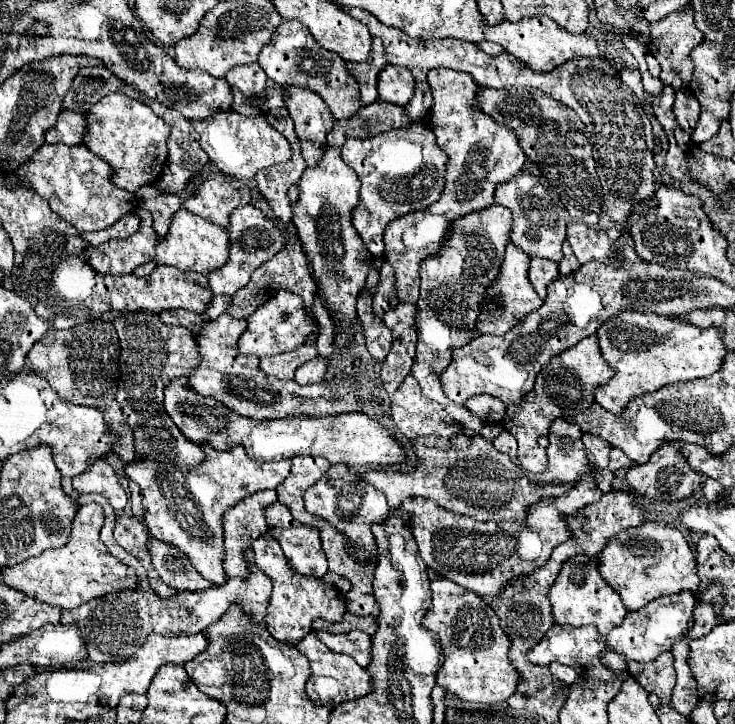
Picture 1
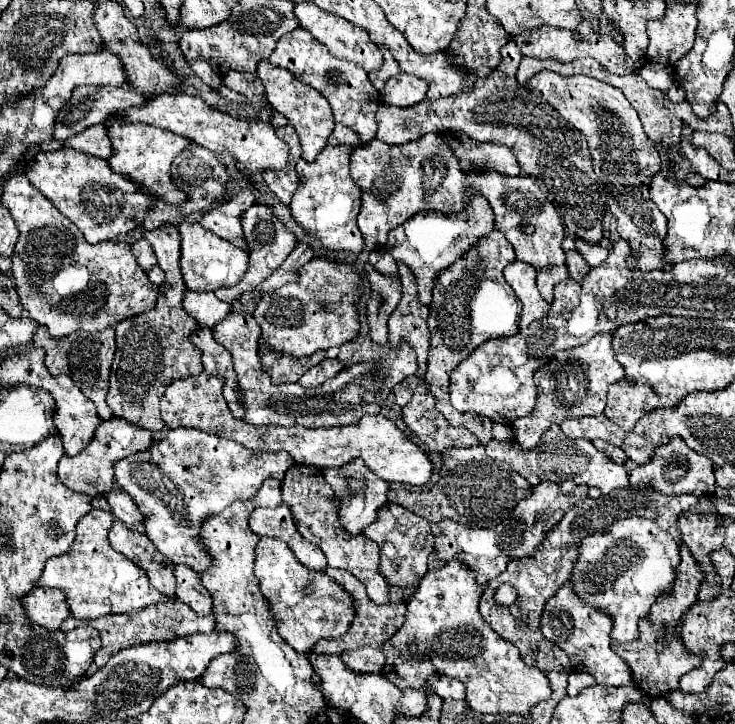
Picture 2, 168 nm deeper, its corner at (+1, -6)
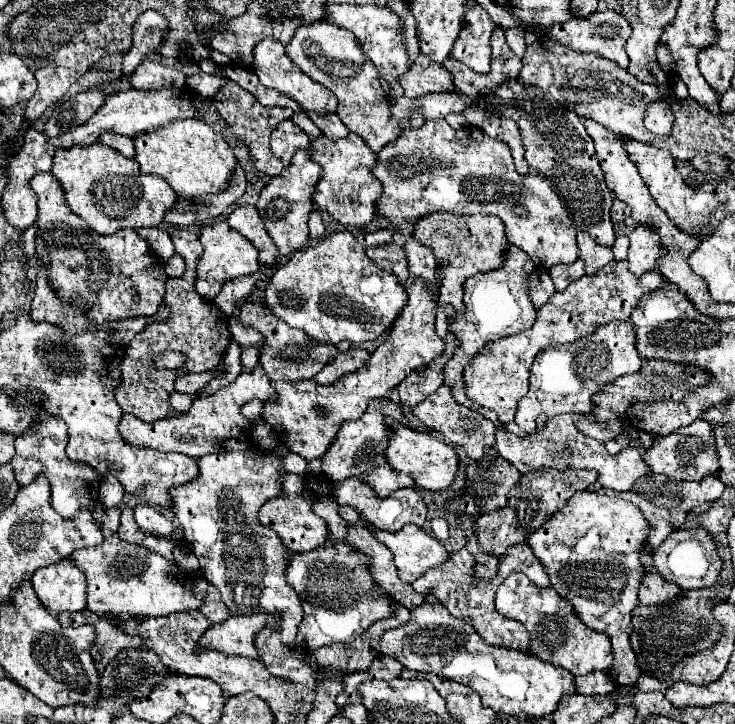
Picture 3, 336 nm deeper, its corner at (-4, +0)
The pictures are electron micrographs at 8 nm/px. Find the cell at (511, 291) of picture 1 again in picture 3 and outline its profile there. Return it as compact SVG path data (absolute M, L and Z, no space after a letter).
M533 270L529 274L529 296L531 296L531 302L535 304L535 310L539 310L543 304L549 302L549 298L555 294L555 288L553 288L553 282L549 278L549 272L547 270Z

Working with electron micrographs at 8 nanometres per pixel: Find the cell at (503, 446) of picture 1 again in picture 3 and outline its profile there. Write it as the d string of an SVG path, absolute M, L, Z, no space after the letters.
M571 414L549 418L547 424L539 432L535 432L535 434L531 434L527 438L519 438L519 436L513 436L513 434L497 428L497 432L495 432L495 448L503 458L511 460L511 464L523 474L533 472L533 470L543 470L543 468L555 468L555 470L591 468L591 470L595 470L599 474L597 482L603 488L613 488L613 490L619 490L619 492L631 490L633 482L649 472L647 464L643 462L643 458L639 454L639 448L629 446L623 452L613 456L613 454L609 454L605 450L605 446L601 442L581 434L573 424Z

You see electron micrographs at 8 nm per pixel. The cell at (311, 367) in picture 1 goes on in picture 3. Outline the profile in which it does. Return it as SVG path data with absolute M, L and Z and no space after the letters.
M353 346L347 352L339 352L339 356L335 356L335 360L331 360L331 364L327 364L327 368L323 368L319 374L315 374L313 380L321 386L329 386L329 384L337 382L343 374L359 370L367 358L369 358L367 350Z

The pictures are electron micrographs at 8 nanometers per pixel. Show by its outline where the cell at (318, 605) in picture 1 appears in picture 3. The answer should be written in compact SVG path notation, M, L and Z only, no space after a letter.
M333 496L315 500L313 510L327 522L329 538L323 548L313 552L293 552L287 562L287 584L299 594L303 620L297 632L297 644L307 652L315 652L325 644L351 644L355 636L365 632L373 622L391 614L389 598L377 586L367 570L367 556L359 556L346 542L347 522L337 512Z

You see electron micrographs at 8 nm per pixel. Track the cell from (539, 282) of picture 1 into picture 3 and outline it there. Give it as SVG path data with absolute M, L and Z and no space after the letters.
M575 260L573 264L559 264L559 266L553 266L549 270L549 276L551 276L557 292L563 292L573 280L581 278L583 274L585 274L583 260Z

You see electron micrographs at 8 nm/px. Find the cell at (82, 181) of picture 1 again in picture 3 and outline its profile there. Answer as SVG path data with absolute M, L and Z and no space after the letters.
M103 144L57 148L51 174L59 180L71 212L81 216L93 232L103 236L121 228L137 230L159 226L165 210L177 202L175 192L161 176L141 174L135 160L125 158L117 150Z

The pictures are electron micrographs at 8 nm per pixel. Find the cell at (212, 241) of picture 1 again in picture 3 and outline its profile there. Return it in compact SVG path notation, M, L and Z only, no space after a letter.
M213 222L213 224L199 226L199 240L203 246L203 256L197 262L195 290L207 300L213 300L221 292L221 288L227 280L233 280L239 276L249 276L259 268L257 248L247 238L243 238L239 232L229 228L225 222Z

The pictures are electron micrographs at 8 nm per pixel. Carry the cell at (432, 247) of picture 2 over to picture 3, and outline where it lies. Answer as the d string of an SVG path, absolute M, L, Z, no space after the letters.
M433 212L417 220L411 236L419 240L419 244L431 248L435 252L437 262L443 260L443 280L439 286L439 307L435 320L435 330L440 338L444 338L448 332L447 317L443 308L451 304L457 312L463 312L463 282L469 276L475 276L477 272L487 272L501 266L503 252L509 244L503 222L491 214L483 216L455 216L447 212Z

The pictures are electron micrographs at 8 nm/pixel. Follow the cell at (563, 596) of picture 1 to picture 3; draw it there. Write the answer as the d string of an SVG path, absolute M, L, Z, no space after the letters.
M513 572L505 578L505 582L497 588L495 596L495 608L499 614L519 620L525 624L527 632L531 634L531 652L555 666L567 668L571 674L589 674L595 670L609 672L613 664L611 656L611 640L609 636L603 636L603 632L595 632L587 628L575 612L571 612L571 604L563 600L555 590L547 588L541 590L535 584L527 582L527 576L523 572Z

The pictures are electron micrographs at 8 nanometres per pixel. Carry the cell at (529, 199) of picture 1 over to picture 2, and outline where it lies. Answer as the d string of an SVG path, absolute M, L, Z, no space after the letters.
M424 134L416 142L400 146L390 146L374 138L370 144L354 148L350 156L350 172L354 182L362 188L358 228L368 250L384 246L388 232L404 224L410 216L424 210L454 214L466 208L472 194L480 194L490 202L496 230L504 232L506 240L514 246L518 260L528 262L538 270L546 266L562 266L566 260L562 250L564 222L554 204L540 190L538 182L530 176L504 176L494 168L474 168L472 172L464 172L452 148L440 134Z

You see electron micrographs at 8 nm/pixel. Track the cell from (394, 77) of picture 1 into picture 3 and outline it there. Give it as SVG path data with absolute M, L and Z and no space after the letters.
M419 56L409 70L399 78L403 94L407 98L419 98L431 92L449 92L453 90L451 74L441 66L425 56Z

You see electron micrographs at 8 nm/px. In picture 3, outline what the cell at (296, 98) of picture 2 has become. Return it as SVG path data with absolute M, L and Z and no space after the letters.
M263 40L257 44L255 48L255 60L253 60L253 72L259 76L259 82L265 88L273 88L279 90L281 94L287 94L289 98L293 98L303 112L315 112L319 116L327 116L333 114L337 108L337 98L331 90L327 90L325 86L321 86L319 82L311 80L307 74L303 74L287 56L285 46L275 42L275 40Z

